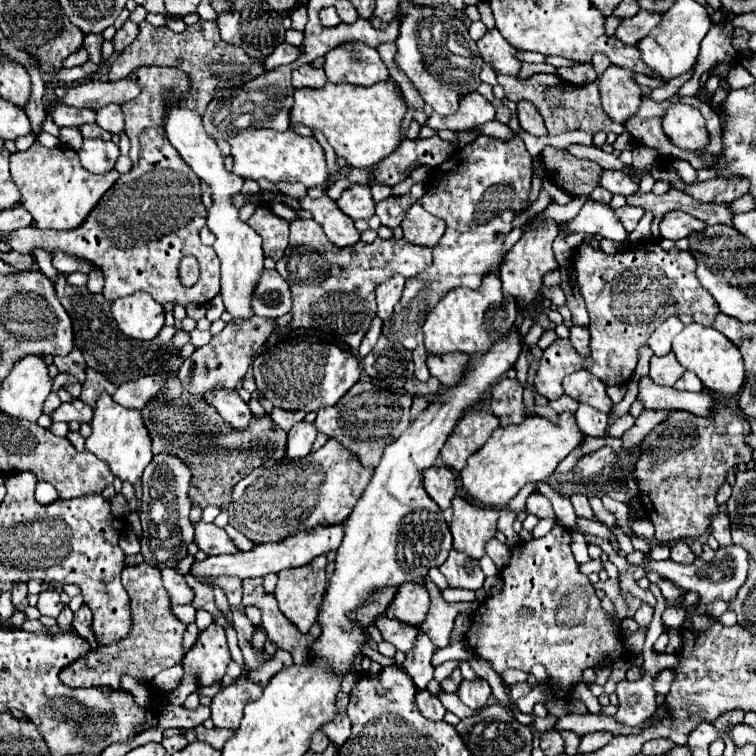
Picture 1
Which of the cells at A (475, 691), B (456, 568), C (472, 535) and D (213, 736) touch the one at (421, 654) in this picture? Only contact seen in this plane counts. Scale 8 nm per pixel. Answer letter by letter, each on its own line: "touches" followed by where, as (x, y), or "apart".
A: apart
B: apart
C: apart
D: apart

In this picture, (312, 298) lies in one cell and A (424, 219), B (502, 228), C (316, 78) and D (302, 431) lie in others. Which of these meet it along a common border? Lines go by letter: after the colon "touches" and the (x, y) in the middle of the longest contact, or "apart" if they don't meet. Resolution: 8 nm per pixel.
A: touches (417, 244)
B: touches (423, 268)
C: apart
D: apart

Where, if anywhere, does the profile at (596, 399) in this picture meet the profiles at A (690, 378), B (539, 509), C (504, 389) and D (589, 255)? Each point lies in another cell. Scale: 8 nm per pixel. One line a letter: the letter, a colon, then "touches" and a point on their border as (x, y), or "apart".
A: apart
B: apart
C: apart
D: touches (579, 370)

